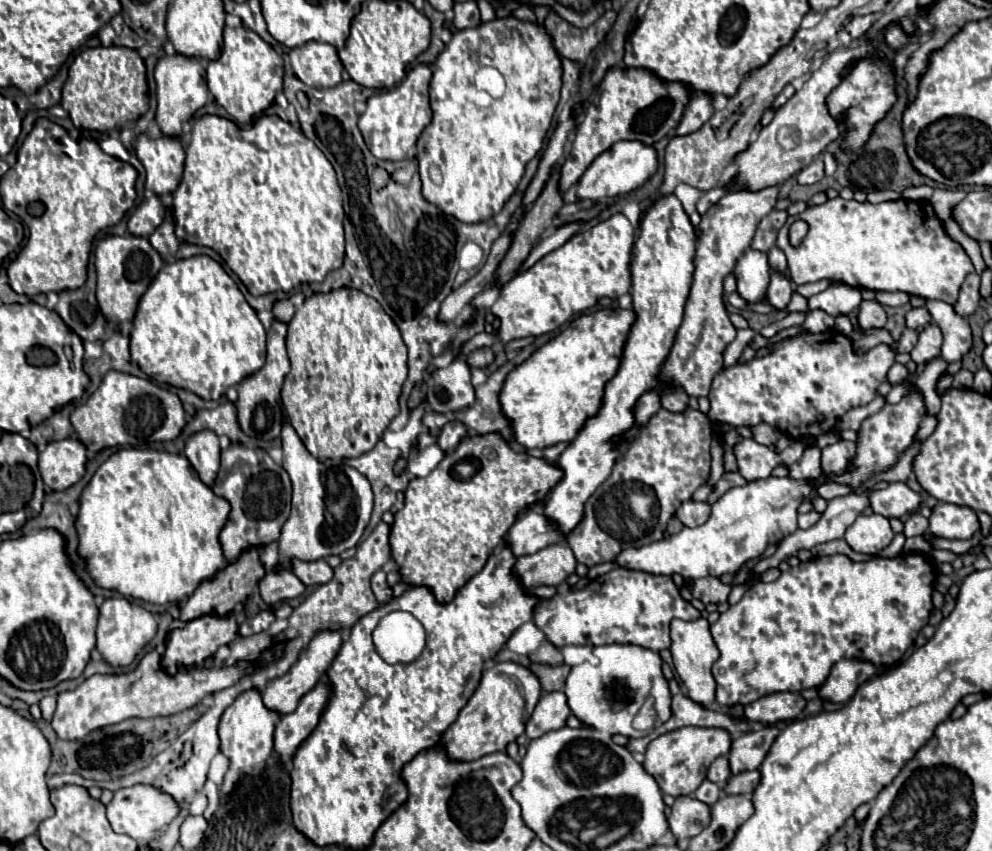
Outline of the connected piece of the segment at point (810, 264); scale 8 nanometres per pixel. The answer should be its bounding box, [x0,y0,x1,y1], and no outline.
[775,197,973,303]

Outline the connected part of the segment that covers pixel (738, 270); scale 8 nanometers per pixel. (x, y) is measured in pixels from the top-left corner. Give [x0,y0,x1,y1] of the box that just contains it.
[735,249,769,301]

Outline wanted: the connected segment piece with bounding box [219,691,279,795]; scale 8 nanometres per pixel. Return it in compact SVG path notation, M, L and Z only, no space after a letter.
M257 691L241 693L235 699L235 703L223 713L221 723L219 723L221 751L231 761L229 771L225 773L225 781L223 781L223 795L229 795L229 791L233 791L233 783L237 783L237 775L241 775L241 771L261 771L261 767L265 767L265 759L273 751L273 729L275 729L277 719L279 715L269 711L261 703L261 695Z

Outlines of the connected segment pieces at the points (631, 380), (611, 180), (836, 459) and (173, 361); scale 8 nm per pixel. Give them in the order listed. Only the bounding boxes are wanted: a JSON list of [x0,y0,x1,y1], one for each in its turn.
[[543,195,695,535],[577,141,657,201],[821,441,855,477],[131,255,265,399]]

